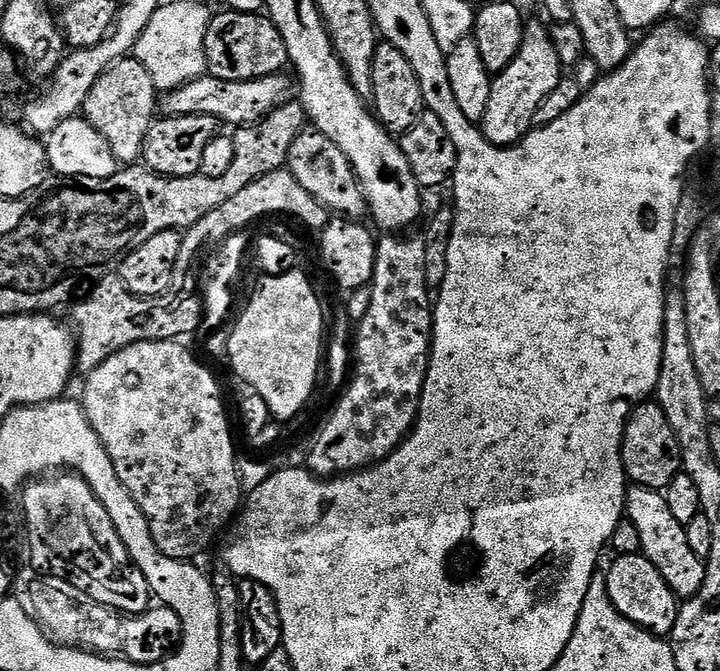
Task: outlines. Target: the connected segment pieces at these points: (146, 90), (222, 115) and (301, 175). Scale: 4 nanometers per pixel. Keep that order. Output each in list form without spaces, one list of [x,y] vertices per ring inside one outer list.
[[[135,58],[114,62],[102,78],[98,78],[94,90],[90,90],[82,116],[94,126],[94,130],[98,130],[98,134],[102,134],[102,138],[106,138],[117,165],[135,165],[144,155],[146,134],[158,116],[158,91],[154,79]]]
[[[205,74],[172,91],[165,91],[162,96],[162,112],[164,116],[210,114],[210,118],[218,118],[224,126],[259,124],[289,99],[286,77],[287,75],[277,74],[246,82],[226,82],[222,78]]]
[[[315,130],[300,132],[298,138],[294,138],[294,146],[290,146],[286,168],[294,174],[298,186],[302,186],[302,190],[306,190],[306,194],[313,196],[329,213],[340,218],[360,218],[368,212],[364,191],[346,154],[342,154],[326,134]]]

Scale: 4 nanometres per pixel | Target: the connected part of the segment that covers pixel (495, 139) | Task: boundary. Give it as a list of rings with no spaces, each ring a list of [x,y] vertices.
[[[529,23],[518,58],[493,79],[490,102],[482,121],[482,131],[486,139],[497,148],[510,148],[513,144],[520,143],[533,131],[538,106],[546,102],[546,94],[550,94],[550,90],[558,86],[561,78],[562,69],[549,29],[540,24]]]

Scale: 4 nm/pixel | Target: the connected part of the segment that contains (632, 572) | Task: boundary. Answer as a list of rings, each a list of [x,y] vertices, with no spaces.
[[[642,554],[616,556],[613,561],[606,569],[610,602],[614,602],[616,609],[639,628],[646,629],[657,638],[671,637],[674,622],[680,613],[680,604],[666,578],[662,578],[662,574],[658,574],[658,570]]]

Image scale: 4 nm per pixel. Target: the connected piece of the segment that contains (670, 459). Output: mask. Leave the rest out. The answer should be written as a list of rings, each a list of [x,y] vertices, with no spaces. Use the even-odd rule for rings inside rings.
[[[655,402],[638,404],[628,417],[620,453],[624,475],[637,488],[666,489],[682,470],[682,454],[678,438],[670,426],[670,421],[666,419],[666,414]]]

